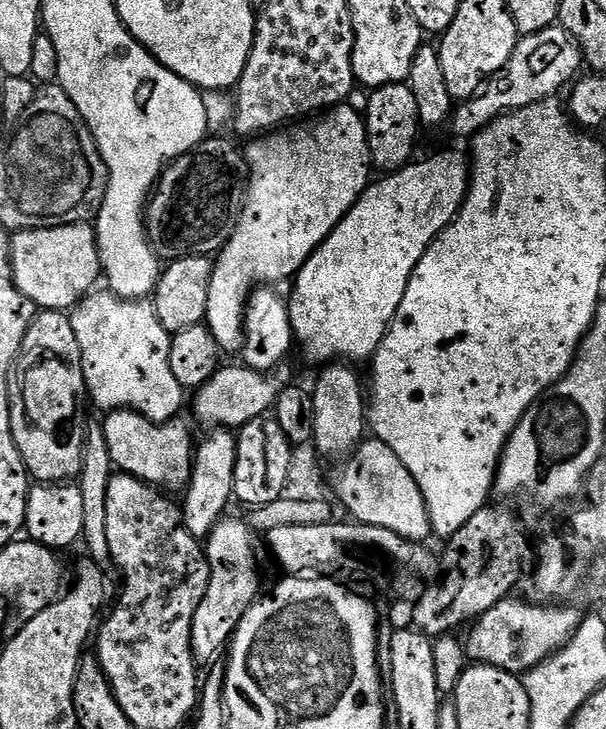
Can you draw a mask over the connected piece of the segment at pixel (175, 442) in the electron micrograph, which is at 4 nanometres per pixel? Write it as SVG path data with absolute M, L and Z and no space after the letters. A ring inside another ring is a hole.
M109 411L103 418L110 458L123 475L145 480L147 484L164 490L183 489L192 479L194 440L192 444L192 432L183 418L156 424L142 414L131 411Z

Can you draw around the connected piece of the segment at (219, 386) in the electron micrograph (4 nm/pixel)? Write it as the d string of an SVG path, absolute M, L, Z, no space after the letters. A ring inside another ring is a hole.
M221 366L195 393L196 416L207 426L238 430L246 422L271 413L280 391L289 383L287 367L281 366L269 373L255 372L247 366Z

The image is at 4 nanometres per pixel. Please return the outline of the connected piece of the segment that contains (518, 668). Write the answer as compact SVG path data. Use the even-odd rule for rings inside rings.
M509 598L490 606L486 614L471 625L472 633L466 639L466 651L469 661L489 664L495 668L501 668L507 672L525 674L532 668L538 667L548 657L555 655L560 648L563 648L578 630L582 619L582 612L576 606L545 606L539 602L529 602L527 599L516 600Z

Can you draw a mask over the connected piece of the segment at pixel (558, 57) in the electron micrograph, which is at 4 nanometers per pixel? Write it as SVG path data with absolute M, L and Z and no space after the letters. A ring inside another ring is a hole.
M553 26L538 34L520 36L516 41L514 54L504 67L504 71L496 73L483 91L472 99L455 105L450 128L465 138L476 136L487 124L497 120L505 112L525 108L539 100L553 99L563 84L571 85L577 79L576 71L579 68L582 68L580 47L564 28Z

